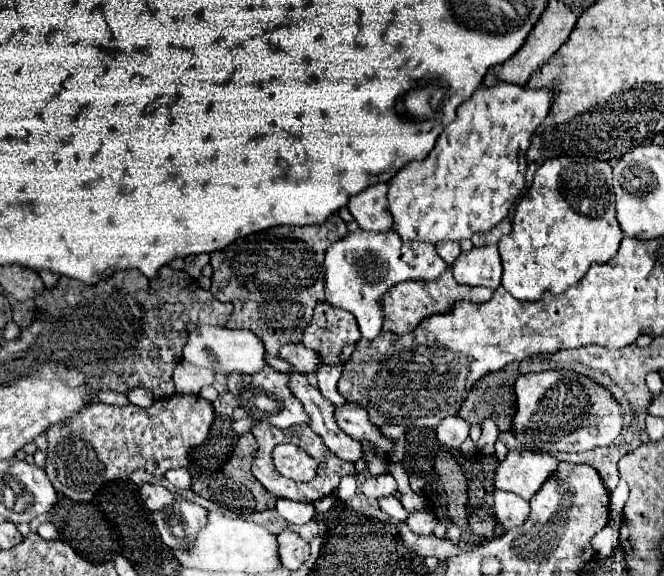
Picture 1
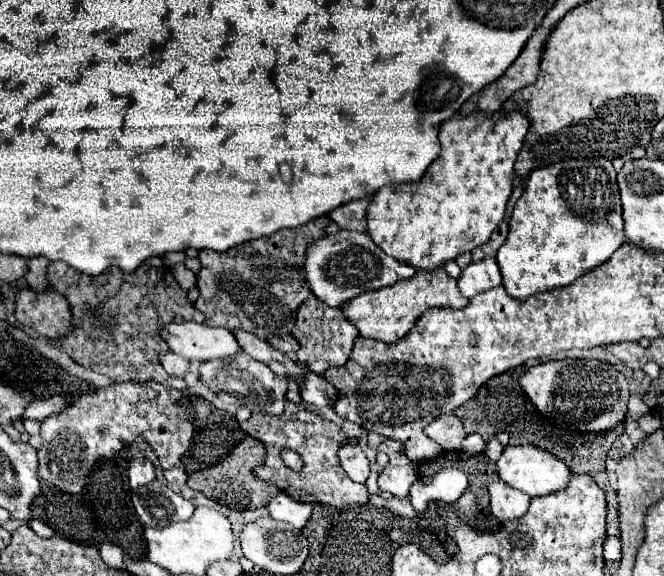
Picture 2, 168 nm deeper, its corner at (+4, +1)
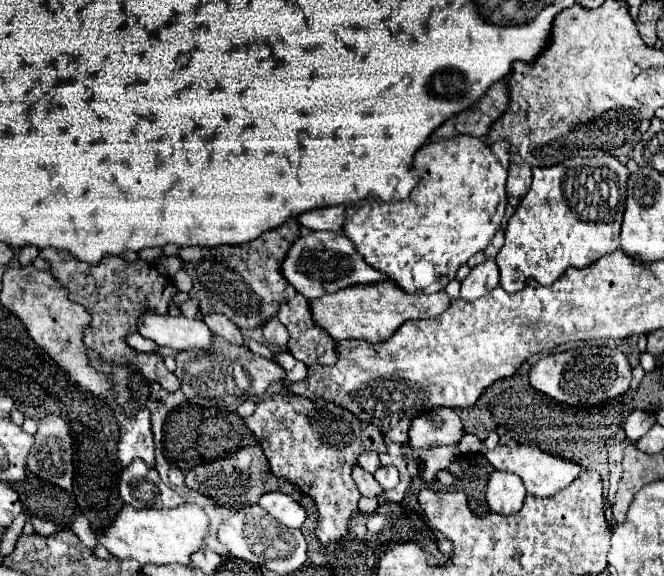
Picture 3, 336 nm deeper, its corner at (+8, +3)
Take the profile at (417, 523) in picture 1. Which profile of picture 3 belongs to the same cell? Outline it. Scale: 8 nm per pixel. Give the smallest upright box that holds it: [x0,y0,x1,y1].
[373,466,399,490]

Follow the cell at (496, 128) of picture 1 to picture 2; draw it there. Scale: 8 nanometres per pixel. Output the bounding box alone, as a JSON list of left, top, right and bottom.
[367,112,529,272]

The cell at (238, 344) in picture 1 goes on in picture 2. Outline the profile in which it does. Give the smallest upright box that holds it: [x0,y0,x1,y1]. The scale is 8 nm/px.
[161,322,241,362]

